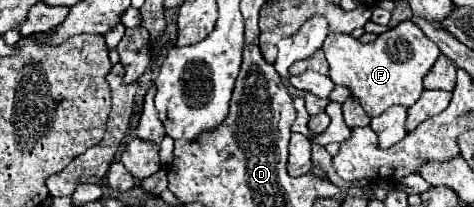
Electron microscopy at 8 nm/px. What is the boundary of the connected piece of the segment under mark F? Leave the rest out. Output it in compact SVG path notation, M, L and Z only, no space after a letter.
M404 20L404 22L396 24L394 28L382 32L374 42L368 42L368 44L358 42L350 34L334 34L334 32L330 32L328 38L324 40L322 50L324 50L328 66L330 66L330 74L328 76L332 78L332 82L348 86L352 90L352 94L360 98L362 108L366 110L368 116L378 116L386 108L390 108L394 104L402 104L402 106L410 108L420 98L420 94L424 90L422 88L422 78L428 74L428 70L432 68L432 64L440 56L440 48L412 20Z

